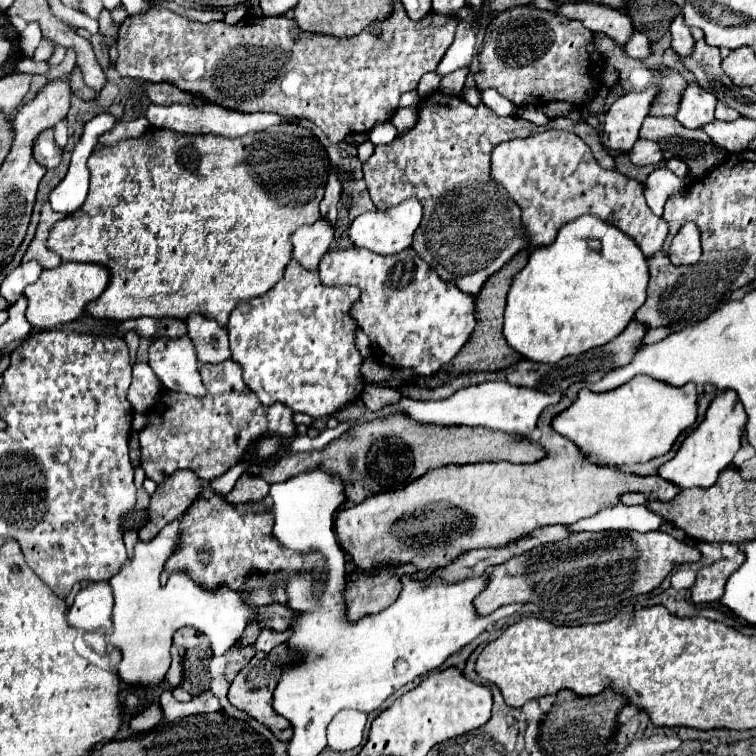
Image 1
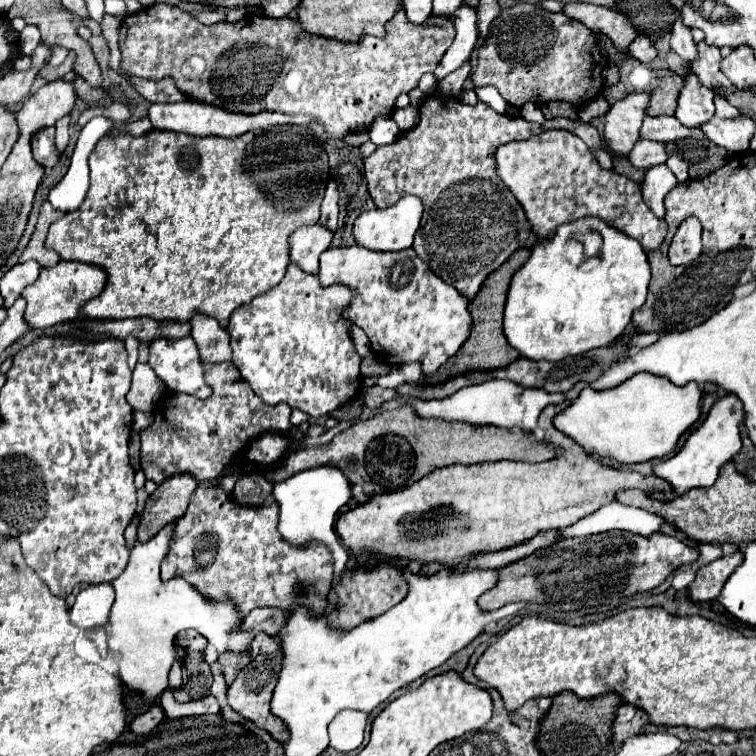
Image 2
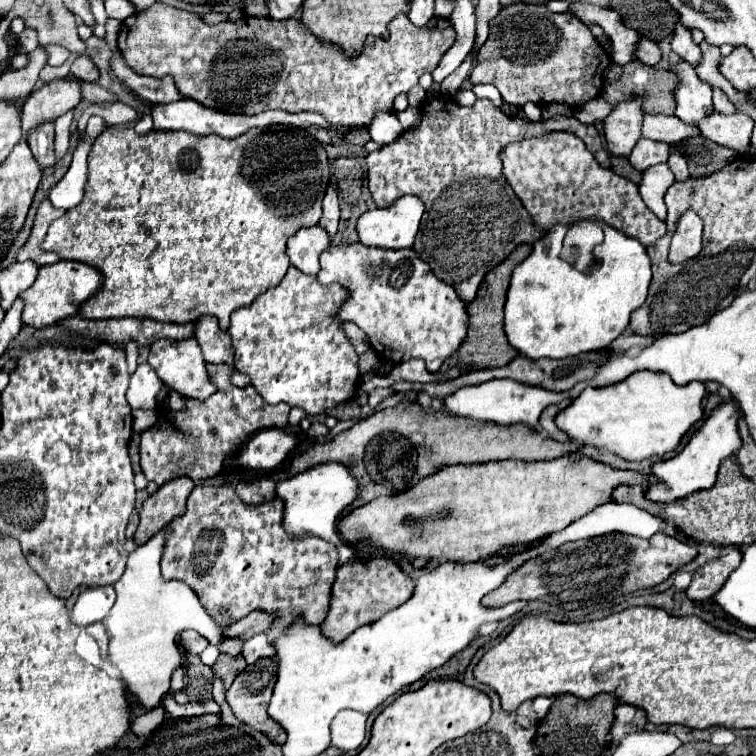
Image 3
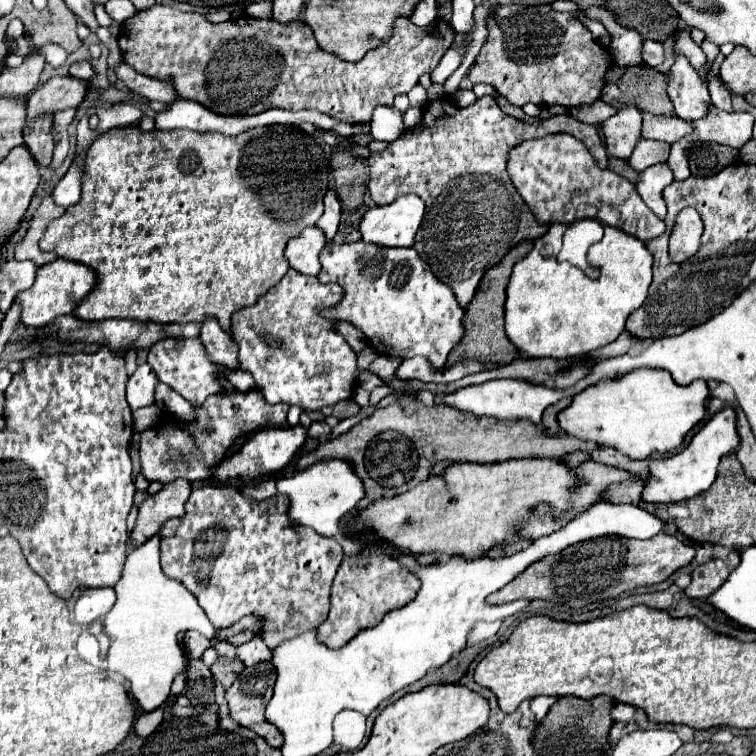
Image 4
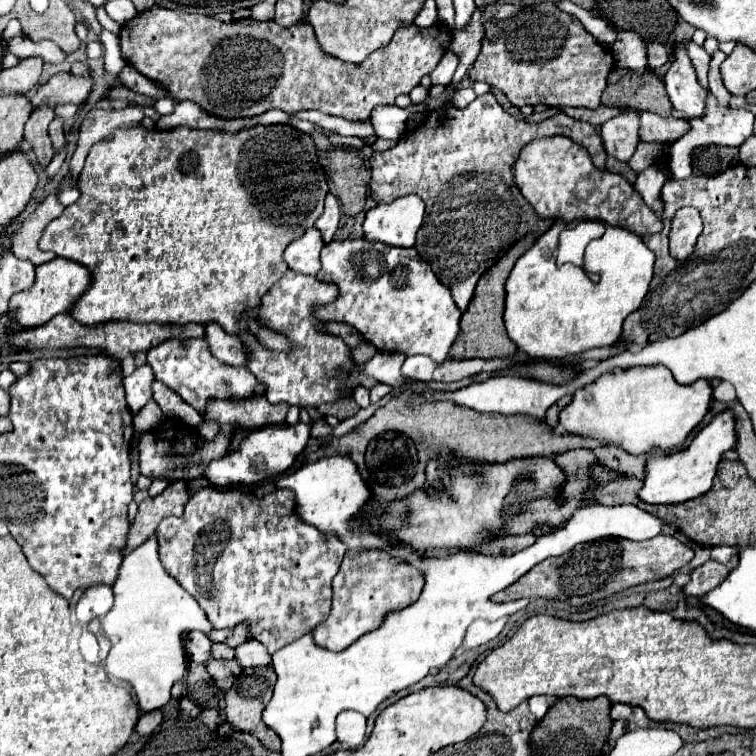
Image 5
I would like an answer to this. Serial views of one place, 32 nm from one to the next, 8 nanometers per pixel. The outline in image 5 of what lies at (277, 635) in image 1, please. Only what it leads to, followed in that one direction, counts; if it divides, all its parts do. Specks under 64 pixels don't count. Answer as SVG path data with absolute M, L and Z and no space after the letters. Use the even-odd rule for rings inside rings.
M248 640L236 648L236 660L242 668L254 668L254 666L268 666L270 654L258 640Z

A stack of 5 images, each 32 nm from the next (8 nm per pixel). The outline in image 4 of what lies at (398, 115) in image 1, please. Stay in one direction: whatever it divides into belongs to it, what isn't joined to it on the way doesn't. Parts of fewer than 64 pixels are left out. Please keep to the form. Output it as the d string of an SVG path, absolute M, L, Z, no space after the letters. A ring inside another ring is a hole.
M408 108L404 114L404 126L406 128L414 128L422 122L422 110L420 108Z

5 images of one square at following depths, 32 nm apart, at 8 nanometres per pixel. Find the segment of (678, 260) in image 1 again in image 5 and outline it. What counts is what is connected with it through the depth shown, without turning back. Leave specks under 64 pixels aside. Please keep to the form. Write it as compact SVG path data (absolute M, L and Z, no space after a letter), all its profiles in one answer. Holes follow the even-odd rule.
M682 208L672 218L670 230L670 254L684 260L692 254L696 240L702 232L702 218L694 208Z

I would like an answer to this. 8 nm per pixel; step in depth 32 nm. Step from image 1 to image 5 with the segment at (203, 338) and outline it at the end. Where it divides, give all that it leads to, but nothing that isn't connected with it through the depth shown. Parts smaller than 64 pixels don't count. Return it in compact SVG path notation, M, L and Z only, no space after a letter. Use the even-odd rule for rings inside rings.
M216 322L206 324L206 336L204 340L210 346L210 352L230 366L246 366L248 364L248 352L238 336L226 334Z

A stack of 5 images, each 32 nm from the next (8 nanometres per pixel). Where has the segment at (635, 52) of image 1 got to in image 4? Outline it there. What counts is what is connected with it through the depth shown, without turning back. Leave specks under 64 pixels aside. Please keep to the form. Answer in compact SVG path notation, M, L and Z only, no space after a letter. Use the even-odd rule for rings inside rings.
M644 42L644 52L642 52L644 62L650 68L656 68L664 62L664 48L660 42Z

